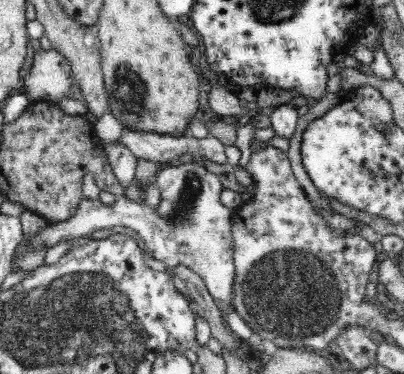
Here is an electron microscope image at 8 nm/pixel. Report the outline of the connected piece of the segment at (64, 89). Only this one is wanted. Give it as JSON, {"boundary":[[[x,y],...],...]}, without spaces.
{"boundary":[[[54,48],[51,51],[41,49],[34,56],[30,77],[23,83],[22,90],[27,86],[25,93],[34,102],[45,101],[43,96],[50,96],[50,102],[56,103],[60,98],[75,94],[70,72],[68,60],[61,52]]]}

